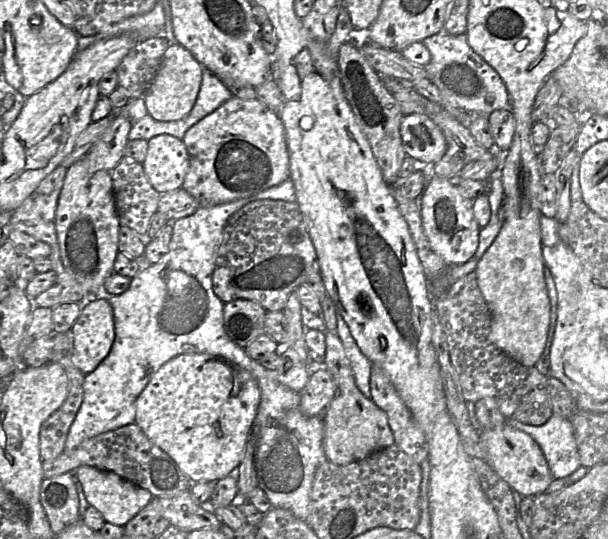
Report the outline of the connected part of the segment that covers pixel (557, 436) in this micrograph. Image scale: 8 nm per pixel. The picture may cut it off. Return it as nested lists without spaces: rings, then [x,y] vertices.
[[[554,414],[540,426],[507,419],[507,424],[530,435],[540,446],[554,479],[570,476],[575,483],[590,468],[581,466],[573,426],[569,419]]]

